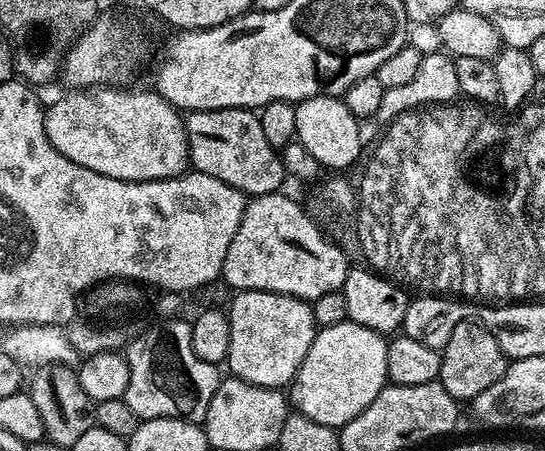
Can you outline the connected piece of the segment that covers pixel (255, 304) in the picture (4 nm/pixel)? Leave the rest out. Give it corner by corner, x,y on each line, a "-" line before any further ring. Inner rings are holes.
238,291
232,296
227,314
231,325
228,374
251,385
288,388
319,330
312,306
293,295
270,291

